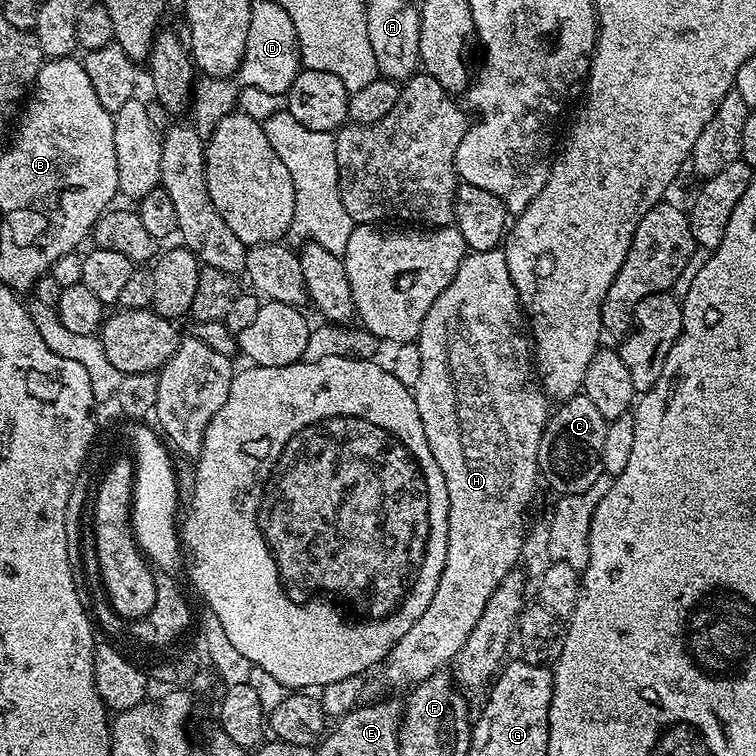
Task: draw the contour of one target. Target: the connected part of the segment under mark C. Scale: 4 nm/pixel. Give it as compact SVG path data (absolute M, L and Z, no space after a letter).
M583 394L571 396L563 401L560 408L551 413L548 424L538 446L536 466L539 475L553 488L556 496L582 494L582 490L594 486L600 476L605 475L602 466L602 446L606 446L606 430L609 421L602 418L602 413Z

